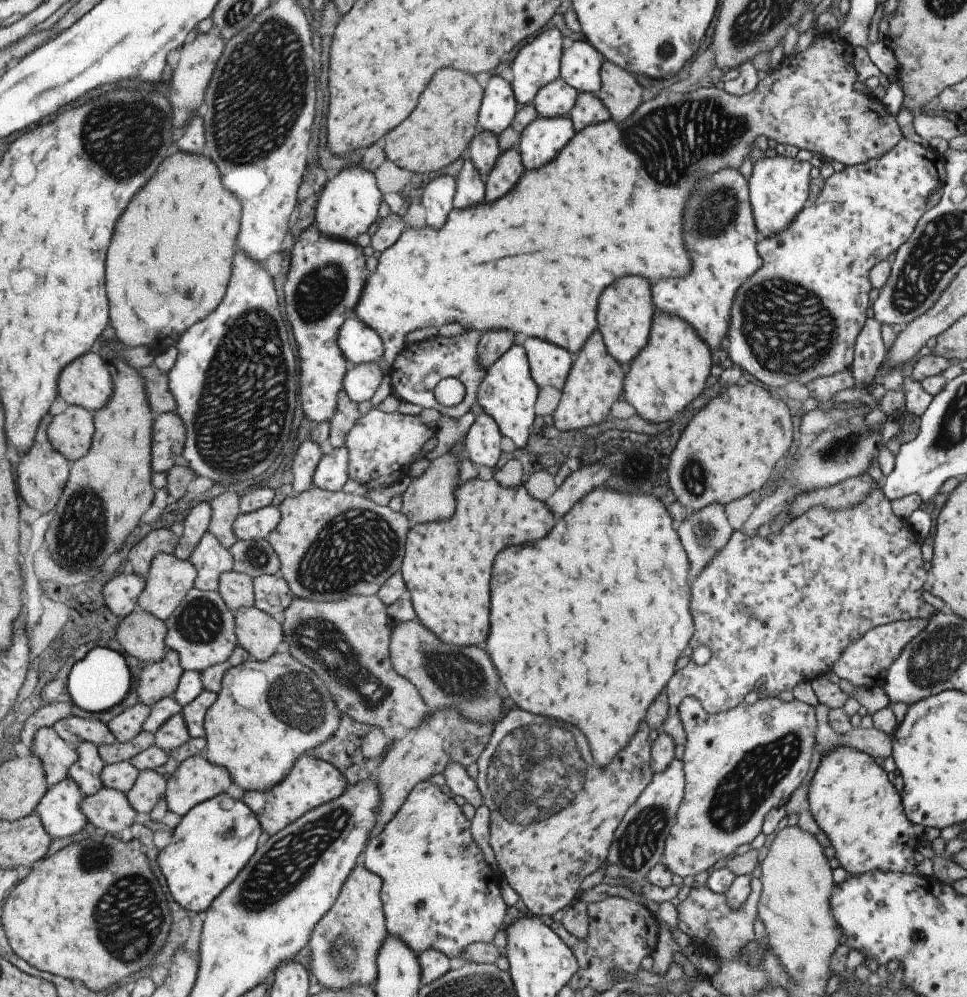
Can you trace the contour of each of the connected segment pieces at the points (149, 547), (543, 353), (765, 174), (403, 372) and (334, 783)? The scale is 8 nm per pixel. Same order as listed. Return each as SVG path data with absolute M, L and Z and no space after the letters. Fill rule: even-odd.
M168 528L143 530L142 538L127 553L131 570L141 577L147 572L151 559L157 553L172 554L177 546L178 536Z
M527 337L522 347L526 352L531 378L538 390L552 386L561 391L571 368L571 353L553 343L531 337Z
M781 155L762 157L752 165L748 178L748 197L753 220L760 237L778 235L803 208L809 194L809 169L807 161L785 158Z
M463 331L461 336L454 338L443 338L436 335L429 340L416 343L405 343L402 349L395 356L395 360L390 364L389 384L391 394L403 402L418 404L423 409L437 409L441 416L449 418L459 418L470 410L475 402L476 388L479 386L485 370L476 363L476 344L480 334L476 331ZM453 377L459 380L465 388L465 396L457 406L445 408L437 404L434 397L434 388L443 378Z
M308 753L299 755L284 779L274 787L266 791L245 791L241 800L255 813L262 832L271 836L312 808L336 799L346 786L343 774L334 766Z

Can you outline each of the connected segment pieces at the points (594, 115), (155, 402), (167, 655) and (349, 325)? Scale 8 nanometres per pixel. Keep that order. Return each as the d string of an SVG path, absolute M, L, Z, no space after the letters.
M576 93L576 99L567 116L576 132L589 125L599 124L610 119L609 111L593 93Z
M155 366L140 368L137 372L144 378L144 387L148 396L148 405L152 415L175 412L174 396L168 389L168 374L157 370Z
M166 649L161 660L146 663L140 668L135 686L137 702L150 707L163 697L173 697L182 672L178 654Z
M353 314L343 321L336 341L349 365L377 362L383 354L381 337Z

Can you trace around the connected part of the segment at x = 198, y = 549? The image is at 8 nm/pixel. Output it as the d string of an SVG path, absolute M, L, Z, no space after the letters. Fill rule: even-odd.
M208 530L191 551L189 562L196 570L193 587L200 591L217 591L222 572L232 570L232 556Z

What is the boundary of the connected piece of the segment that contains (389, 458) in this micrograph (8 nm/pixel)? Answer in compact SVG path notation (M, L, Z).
M371 407L358 415L344 440L343 446L348 450L348 478L357 480L365 492L392 485L407 474L409 464L418 458L423 444L433 434L433 427L428 427L415 415L403 415L398 411L383 413Z

